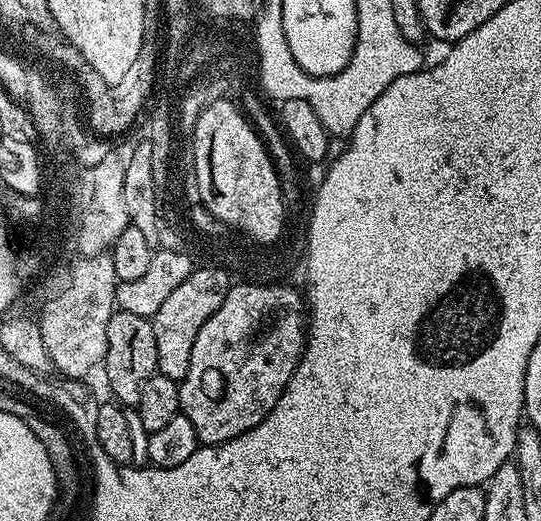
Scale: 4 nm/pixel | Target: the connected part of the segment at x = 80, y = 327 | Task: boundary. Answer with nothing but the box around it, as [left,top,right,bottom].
[39,251,118,379]

